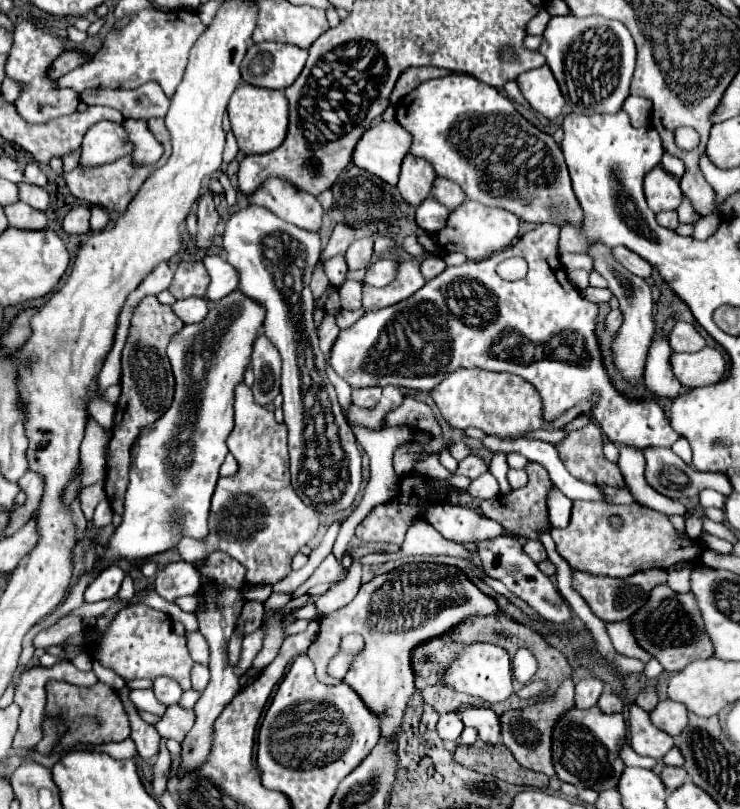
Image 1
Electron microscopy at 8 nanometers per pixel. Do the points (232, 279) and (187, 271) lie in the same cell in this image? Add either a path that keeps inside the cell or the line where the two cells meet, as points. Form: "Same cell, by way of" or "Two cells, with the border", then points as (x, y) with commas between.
Two cells, with the border (203, 261), (207, 273), (210, 275), (210, 283), (208, 284), (208, 287), (205, 291), (206, 299)

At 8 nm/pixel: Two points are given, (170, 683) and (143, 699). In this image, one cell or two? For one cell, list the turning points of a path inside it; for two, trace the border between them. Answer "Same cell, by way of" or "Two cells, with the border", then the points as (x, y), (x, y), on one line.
Two cells, with the border (152, 689), (154, 691), (154, 694), (156, 695), (156, 698), (164, 706), (167, 707)

